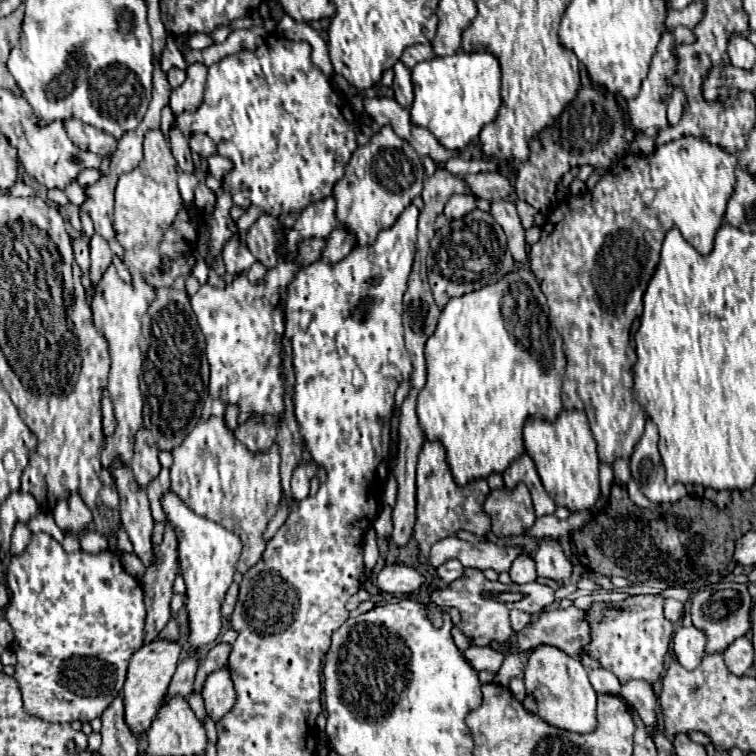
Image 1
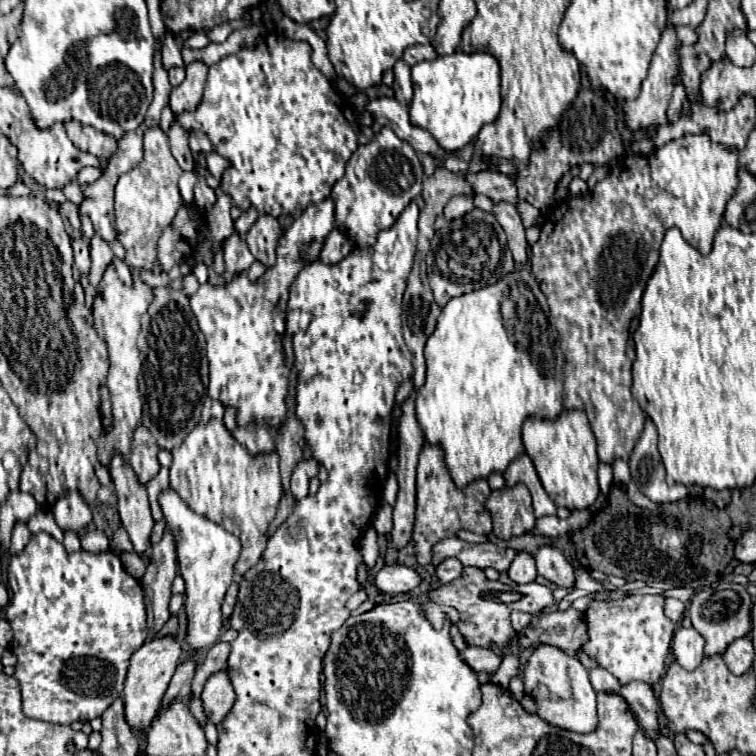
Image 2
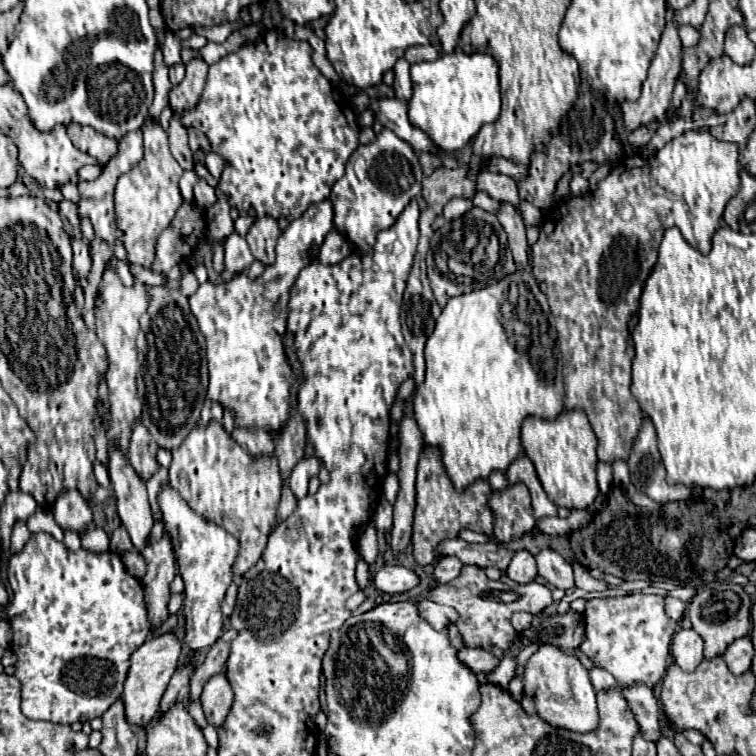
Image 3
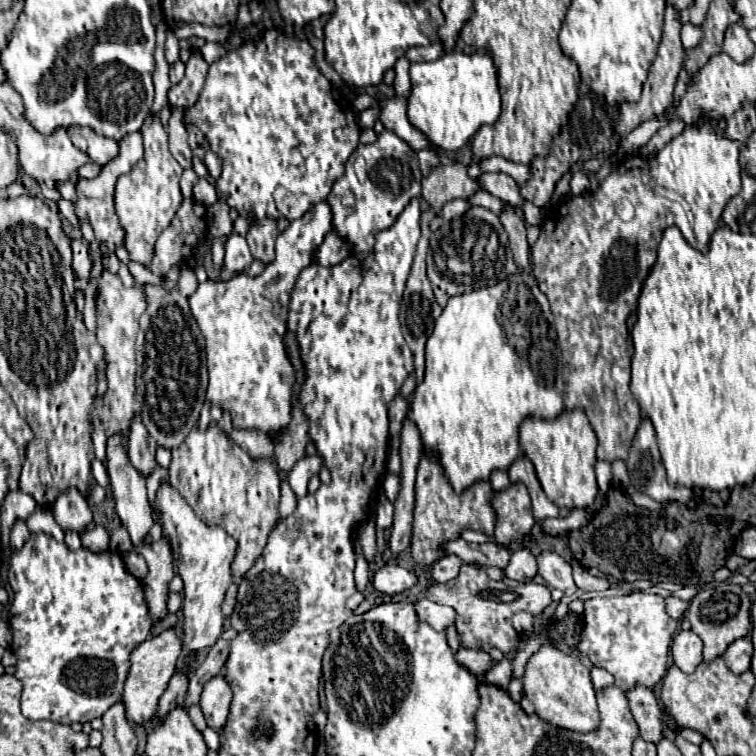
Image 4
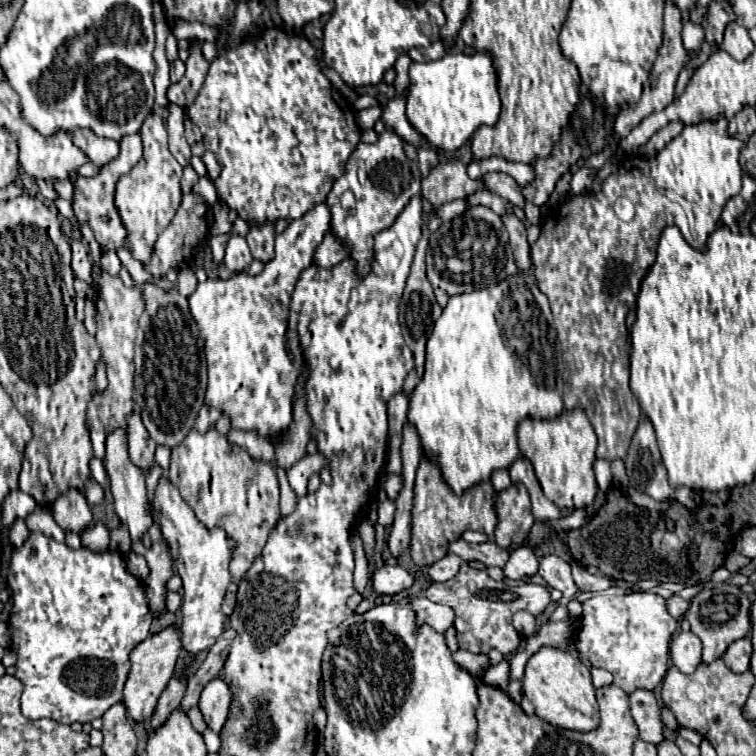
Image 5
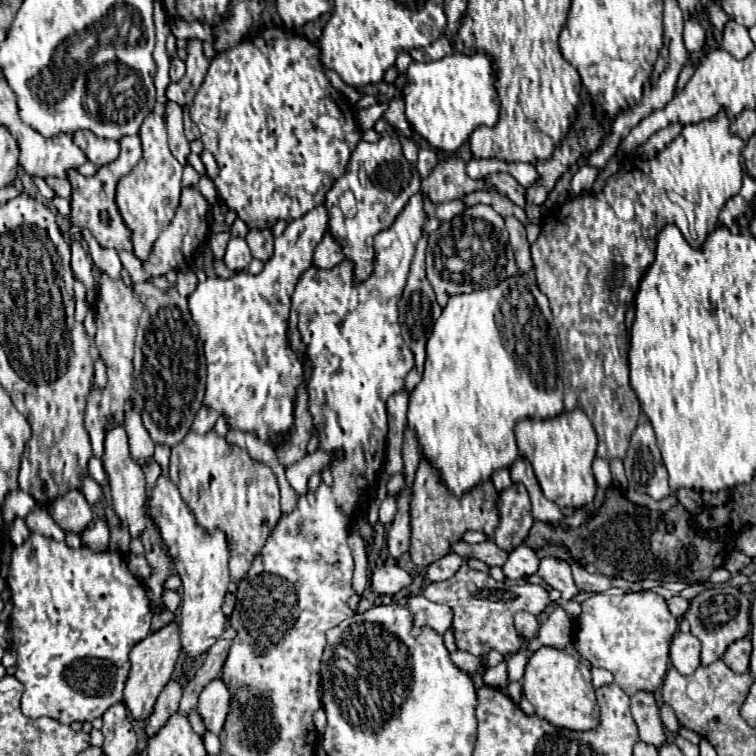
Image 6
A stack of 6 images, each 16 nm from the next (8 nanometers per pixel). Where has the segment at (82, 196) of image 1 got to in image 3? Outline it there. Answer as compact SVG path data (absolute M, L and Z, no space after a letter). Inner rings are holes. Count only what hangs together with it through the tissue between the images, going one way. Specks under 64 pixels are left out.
M76 180L64 184L64 188L60 188L60 190L62 190L62 194L64 194L66 200L70 200L70 202L74 202L74 204L80 202L80 192L78 192L78 182L76 182Z

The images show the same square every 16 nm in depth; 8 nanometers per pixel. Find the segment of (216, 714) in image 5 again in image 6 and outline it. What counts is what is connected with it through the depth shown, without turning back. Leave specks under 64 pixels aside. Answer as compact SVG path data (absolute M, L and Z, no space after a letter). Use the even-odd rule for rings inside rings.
M222 678L212 680L200 694L198 700L198 712L206 724L208 730L212 730L214 734L220 734L226 716L228 716L228 708L230 708L230 690L224 684Z

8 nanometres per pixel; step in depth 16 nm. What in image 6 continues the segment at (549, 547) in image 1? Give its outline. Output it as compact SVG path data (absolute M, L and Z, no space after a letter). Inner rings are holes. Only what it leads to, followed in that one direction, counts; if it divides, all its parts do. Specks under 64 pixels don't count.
M548 556L548 558L540 560L538 574L546 580L546 584L550 588L560 590L564 600L574 598L578 594L578 588L576 588L574 580L572 580L572 572L570 572L568 562L564 562L564 560L556 558L556 556Z

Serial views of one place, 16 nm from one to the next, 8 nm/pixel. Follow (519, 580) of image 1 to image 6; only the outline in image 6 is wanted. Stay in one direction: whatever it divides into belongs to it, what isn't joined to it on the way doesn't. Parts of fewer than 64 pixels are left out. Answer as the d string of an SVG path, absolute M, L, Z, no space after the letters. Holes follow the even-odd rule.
M520 544L510 552L510 558L504 564L504 574L510 580L528 580L538 570L538 556L526 544Z

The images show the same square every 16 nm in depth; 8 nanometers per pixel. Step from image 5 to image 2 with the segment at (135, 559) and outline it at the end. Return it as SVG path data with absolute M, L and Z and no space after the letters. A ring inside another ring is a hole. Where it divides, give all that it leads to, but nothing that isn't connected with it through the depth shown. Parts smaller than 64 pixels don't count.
M124 552L120 555L120 557L122 564L124 564L124 568L126 568L126 572L128 572L128 574L132 574L134 578L142 578L142 576L144 576L144 572L146 572L146 566L144 566L142 558L140 558L140 556L136 556L135 552Z

